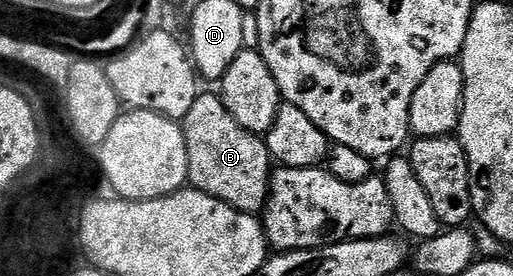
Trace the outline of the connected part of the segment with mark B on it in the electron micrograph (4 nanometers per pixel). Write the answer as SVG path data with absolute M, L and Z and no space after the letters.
M199 92L196 103L188 110L188 115L180 122L184 143L188 151L188 181L193 188L204 191L241 213L261 214L270 197L270 178L272 176L272 158L265 140L257 133L249 133L224 107L221 96L217 92Z

